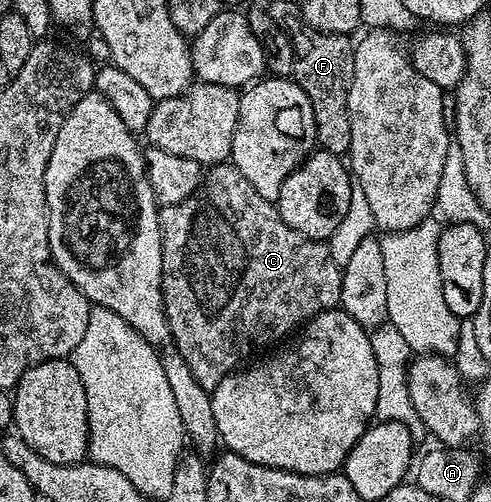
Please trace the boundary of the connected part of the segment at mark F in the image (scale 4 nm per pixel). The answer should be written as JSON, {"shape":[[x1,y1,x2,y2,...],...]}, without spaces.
{"shape":[[301,25,292,29,290,37,293,47,292,80,313,100,313,113,317,117,317,144,326,153,348,154,351,143,349,106,342,100,342,91,348,91,353,82,354,42,345,35,321,33]]}

